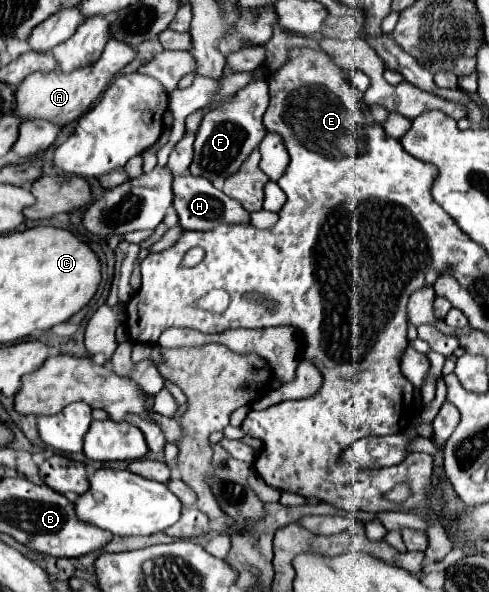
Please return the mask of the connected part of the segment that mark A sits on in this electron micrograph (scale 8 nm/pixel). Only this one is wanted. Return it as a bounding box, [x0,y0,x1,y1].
[16,38,136,126]

